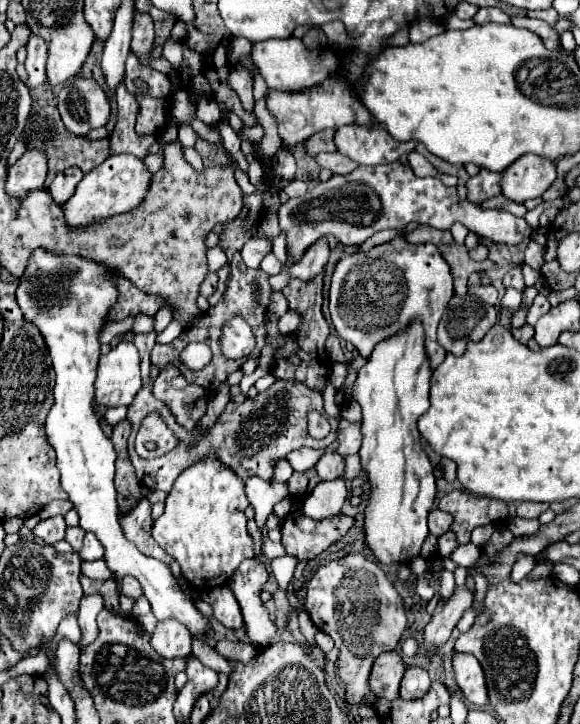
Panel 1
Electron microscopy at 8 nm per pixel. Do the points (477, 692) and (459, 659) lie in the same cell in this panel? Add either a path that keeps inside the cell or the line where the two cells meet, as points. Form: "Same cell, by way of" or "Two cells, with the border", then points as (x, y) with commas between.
Same cell, by way of (464, 684)

